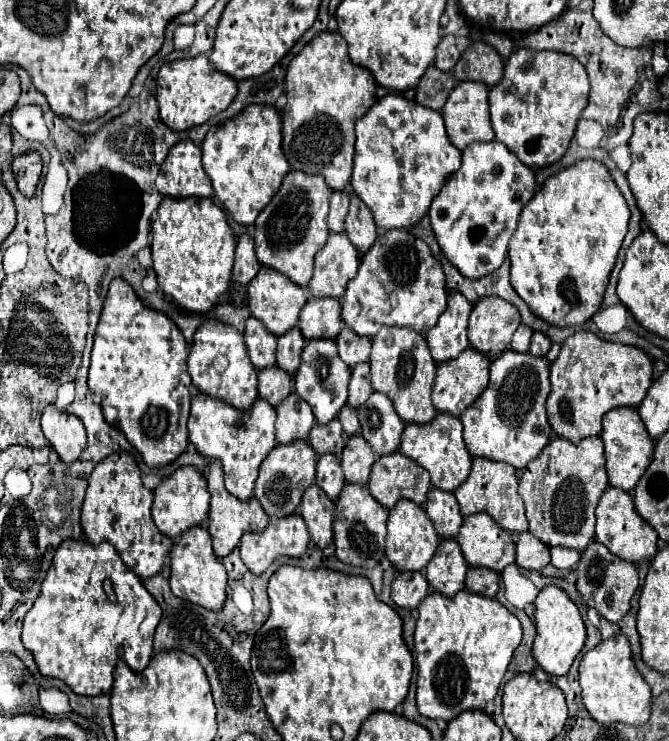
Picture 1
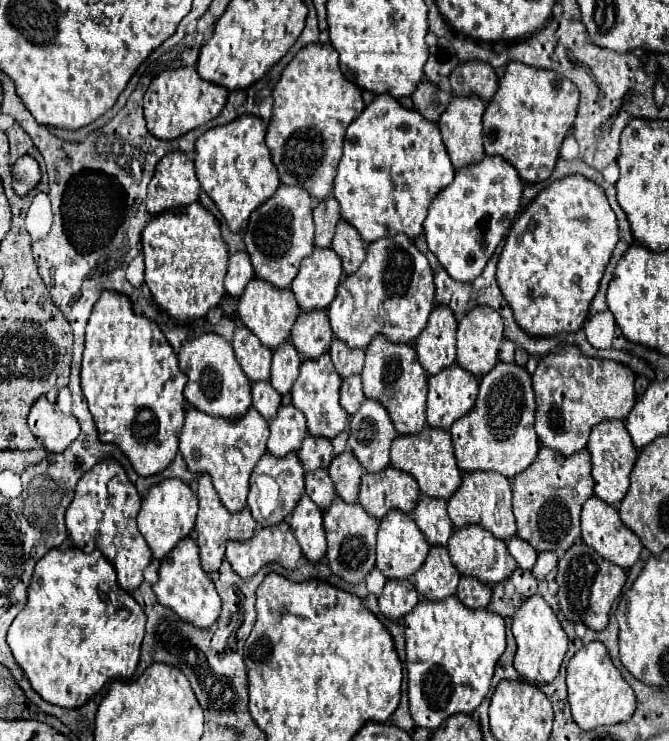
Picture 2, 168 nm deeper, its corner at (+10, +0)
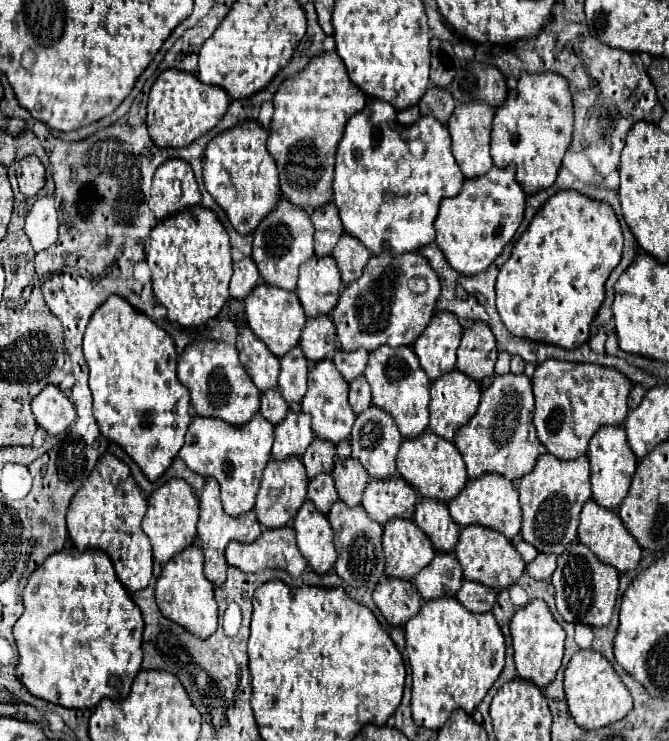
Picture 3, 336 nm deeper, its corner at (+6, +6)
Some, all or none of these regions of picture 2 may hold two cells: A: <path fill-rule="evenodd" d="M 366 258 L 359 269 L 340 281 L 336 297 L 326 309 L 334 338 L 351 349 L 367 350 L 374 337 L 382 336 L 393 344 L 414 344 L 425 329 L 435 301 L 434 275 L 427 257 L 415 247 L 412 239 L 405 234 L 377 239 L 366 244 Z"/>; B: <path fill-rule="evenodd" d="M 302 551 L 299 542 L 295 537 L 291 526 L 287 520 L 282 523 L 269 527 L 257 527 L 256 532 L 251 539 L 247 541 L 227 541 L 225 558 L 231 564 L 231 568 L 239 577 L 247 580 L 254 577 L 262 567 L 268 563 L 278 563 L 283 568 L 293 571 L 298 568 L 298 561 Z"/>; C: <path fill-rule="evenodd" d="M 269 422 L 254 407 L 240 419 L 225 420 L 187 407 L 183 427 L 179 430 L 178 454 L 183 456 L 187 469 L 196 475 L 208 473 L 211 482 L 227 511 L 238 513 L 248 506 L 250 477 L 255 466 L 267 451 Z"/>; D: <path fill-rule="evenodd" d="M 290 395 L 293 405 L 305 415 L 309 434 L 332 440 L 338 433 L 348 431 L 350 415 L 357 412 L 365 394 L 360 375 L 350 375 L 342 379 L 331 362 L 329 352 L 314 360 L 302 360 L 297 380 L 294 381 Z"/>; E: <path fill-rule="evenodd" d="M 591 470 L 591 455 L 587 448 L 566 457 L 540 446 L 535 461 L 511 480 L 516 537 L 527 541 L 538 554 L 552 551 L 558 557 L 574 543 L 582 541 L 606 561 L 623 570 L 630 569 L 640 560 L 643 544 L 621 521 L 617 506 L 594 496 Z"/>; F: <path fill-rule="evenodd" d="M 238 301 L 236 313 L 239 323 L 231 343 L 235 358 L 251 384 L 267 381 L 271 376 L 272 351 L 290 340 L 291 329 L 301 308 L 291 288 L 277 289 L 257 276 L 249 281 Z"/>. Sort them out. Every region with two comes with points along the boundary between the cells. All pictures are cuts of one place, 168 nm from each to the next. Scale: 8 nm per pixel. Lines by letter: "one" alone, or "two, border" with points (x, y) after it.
A: one
B: one
C: one
D: two, border (342, 379), (339, 387), (339, 403), (349, 415)
E: two, border (593, 496), (582, 505), (579, 513), (581, 540)
F: two, border (239, 323), (246, 326), (271, 352)

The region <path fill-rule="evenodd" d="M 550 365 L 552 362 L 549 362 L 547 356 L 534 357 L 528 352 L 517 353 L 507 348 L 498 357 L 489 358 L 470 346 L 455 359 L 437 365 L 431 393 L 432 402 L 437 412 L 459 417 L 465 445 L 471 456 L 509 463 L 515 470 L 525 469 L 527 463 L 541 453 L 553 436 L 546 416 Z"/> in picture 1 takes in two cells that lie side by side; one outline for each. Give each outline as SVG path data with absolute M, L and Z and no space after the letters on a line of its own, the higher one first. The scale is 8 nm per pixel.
M470 346L455 359L438 364L431 393L432 402L437 412L460 417L462 411L476 401L488 388L491 360L492 358Z
M507 348L506 351L492 358L489 366L489 384L486 391L476 401L462 411L459 420L463 427L465 445L471 456L484 457L494 461L509 463L515 470L525 469L527 463L535 459L553 436L546 416L547 396L550 393L550 370L552 362L547 356L534 357L530 353L517 353Z

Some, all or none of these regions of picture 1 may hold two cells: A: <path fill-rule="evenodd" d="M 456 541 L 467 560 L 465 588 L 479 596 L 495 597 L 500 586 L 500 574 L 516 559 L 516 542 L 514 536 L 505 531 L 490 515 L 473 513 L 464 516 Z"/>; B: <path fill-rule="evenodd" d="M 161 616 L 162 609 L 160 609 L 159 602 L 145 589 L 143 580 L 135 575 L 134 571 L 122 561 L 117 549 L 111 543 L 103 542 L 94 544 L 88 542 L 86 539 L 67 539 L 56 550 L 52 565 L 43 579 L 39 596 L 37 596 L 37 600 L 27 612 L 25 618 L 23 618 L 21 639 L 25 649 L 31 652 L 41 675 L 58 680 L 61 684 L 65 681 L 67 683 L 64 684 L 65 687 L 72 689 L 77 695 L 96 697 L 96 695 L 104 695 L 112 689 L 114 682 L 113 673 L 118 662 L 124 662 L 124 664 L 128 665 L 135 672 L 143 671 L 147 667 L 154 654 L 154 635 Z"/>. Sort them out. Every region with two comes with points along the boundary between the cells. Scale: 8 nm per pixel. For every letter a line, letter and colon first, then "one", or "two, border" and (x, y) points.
A: two, border (468, 566), (482, 565), (500, 573)
B: one

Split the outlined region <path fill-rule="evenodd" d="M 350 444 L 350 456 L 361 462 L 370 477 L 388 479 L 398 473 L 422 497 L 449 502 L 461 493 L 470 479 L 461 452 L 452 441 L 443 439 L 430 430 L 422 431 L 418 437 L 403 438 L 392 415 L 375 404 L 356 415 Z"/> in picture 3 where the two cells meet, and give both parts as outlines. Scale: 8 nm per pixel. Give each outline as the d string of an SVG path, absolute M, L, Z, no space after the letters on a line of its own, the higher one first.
M371 404L366 411L356 415L350 434L351 457L359 460L369 476L374 479L388 479L396 474L396 457L403 437L390 413Z
M430 430L422 431L418 437L403 439L396 457L396 472L415 488L419 496L443 502L449 502L459 495L470 479L455 444Z

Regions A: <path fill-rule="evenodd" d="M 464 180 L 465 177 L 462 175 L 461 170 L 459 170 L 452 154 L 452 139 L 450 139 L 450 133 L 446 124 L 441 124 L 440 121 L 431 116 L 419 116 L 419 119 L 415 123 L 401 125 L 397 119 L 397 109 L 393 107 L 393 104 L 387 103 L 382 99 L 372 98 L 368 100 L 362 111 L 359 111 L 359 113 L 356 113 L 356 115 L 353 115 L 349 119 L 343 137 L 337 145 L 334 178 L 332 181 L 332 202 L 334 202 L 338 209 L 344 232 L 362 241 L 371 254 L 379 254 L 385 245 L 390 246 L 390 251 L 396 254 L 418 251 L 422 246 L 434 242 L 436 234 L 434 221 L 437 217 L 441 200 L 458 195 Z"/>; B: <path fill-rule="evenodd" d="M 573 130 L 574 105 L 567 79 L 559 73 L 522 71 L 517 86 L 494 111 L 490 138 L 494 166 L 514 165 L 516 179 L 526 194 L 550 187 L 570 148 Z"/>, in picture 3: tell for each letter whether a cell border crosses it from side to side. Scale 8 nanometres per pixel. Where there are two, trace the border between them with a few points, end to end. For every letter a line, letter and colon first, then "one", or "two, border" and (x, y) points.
A: one
B: one

